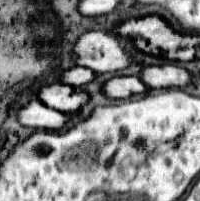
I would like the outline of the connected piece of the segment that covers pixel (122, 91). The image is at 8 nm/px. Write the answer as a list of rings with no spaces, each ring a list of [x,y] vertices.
[[[114,76],[102,84],[102,92],[108,98],[130,98],[132,94],[144,94],[146,86],[138,76]]]

